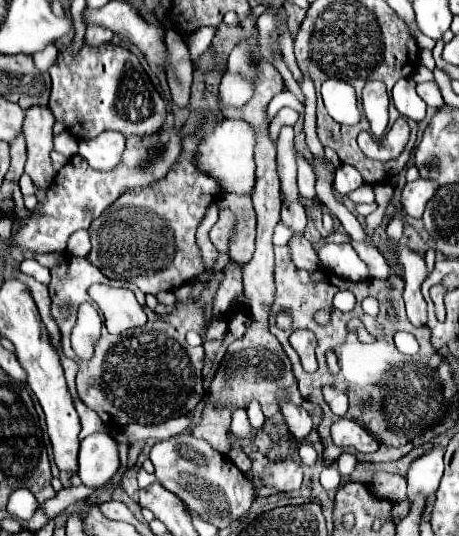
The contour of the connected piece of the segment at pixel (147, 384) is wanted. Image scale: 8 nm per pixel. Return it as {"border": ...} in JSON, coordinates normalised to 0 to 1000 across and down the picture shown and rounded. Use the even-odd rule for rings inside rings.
{"border":[[[401,530],[377,545],[386,569],[366,590],[344,590],[318,575],[322,638],[266,638],[261,627],[244,627],[227,616],[205,646],[200,672],[174,683],[166,701],[170,739],[227,784],[227,791],[235,791],[235,784],[240,795],[275,795],[283,787],[357,787],[418,769],[423,757],[444,743],[444,649],[414,649],[401,627],[410,616],[444,612],[451,595],[438,569],[418,556],[416,532]]]}

